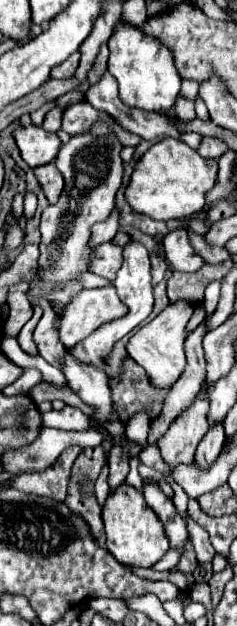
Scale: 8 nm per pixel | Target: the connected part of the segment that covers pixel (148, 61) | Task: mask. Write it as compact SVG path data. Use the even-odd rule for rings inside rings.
M117 23L113 35L107 41L109 61L107 69L119 83L119 97L129 107L139 107L145 111L165 113L175 105L175 97L179 95L181 75L175 67L171 51L159 43L155 37L145 35L139 27L129 23Z

